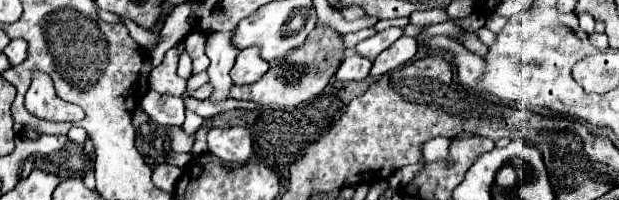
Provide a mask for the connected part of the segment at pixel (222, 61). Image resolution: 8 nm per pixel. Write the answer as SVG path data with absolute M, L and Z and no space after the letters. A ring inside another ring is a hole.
M213 32L207 36L207 44L205 44L205 54L209 56L211 60L211 66L209 66L209 82L211 86L215 88L211 100L217 100L217 102L223 102L227 100L225 92L229 92L231 88L231 76L229 76L229 70L233 68L235 64L235 58L239 54L239 48L233 44L233 36L235 32Z

